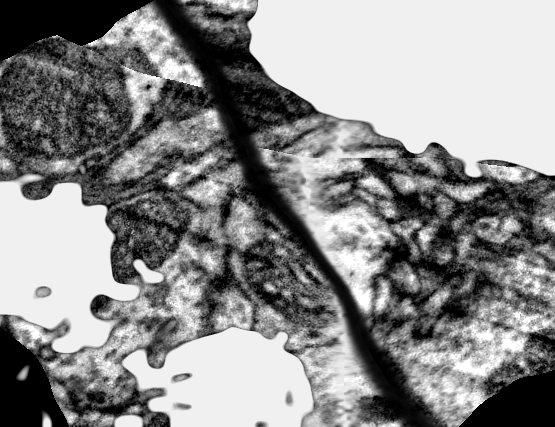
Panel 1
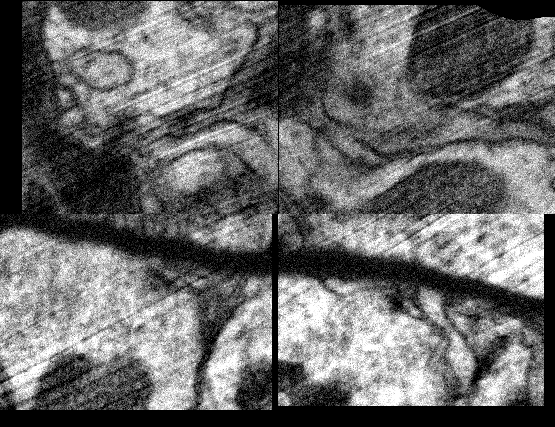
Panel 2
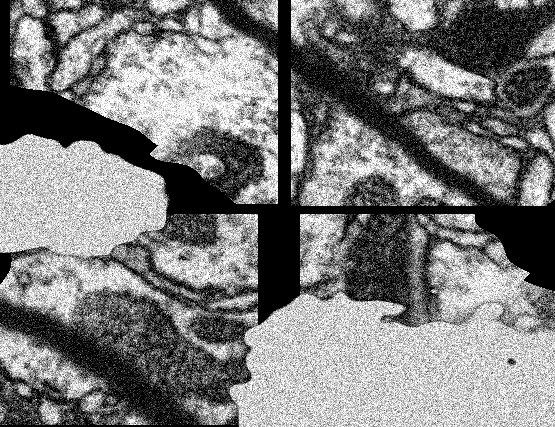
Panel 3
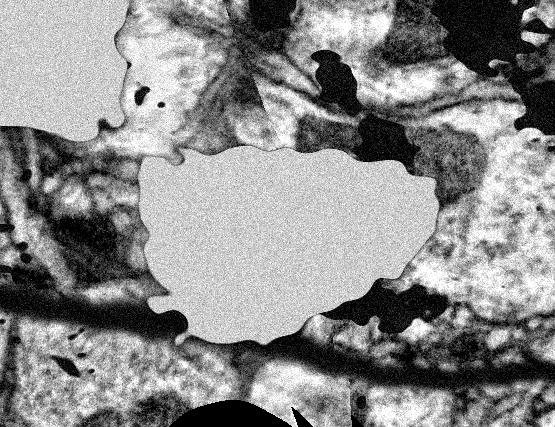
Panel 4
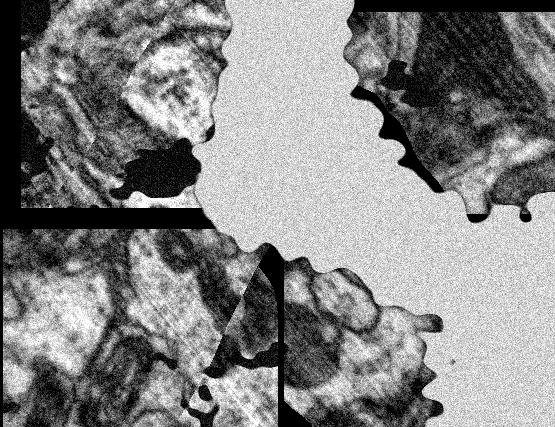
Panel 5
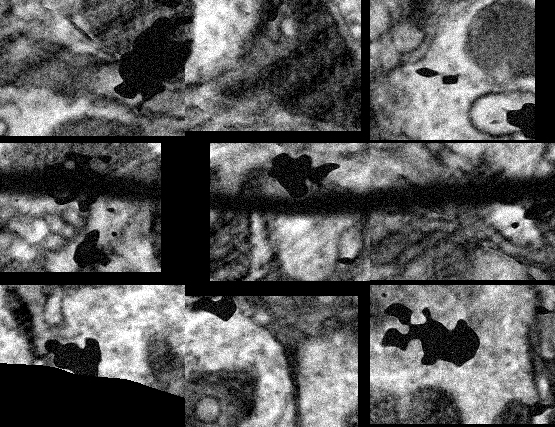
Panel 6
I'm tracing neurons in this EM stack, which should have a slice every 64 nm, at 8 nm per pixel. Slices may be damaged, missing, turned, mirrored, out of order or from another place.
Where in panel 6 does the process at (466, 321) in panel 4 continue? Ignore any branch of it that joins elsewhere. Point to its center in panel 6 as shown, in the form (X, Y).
(35, 230)

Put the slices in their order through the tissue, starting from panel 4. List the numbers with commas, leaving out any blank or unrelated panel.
4, 3, 2, 6, 1, 5

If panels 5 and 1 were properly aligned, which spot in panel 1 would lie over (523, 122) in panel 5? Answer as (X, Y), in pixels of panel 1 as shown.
(163, 93)

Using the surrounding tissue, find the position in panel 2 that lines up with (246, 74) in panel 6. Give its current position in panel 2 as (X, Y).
(352, 74)

